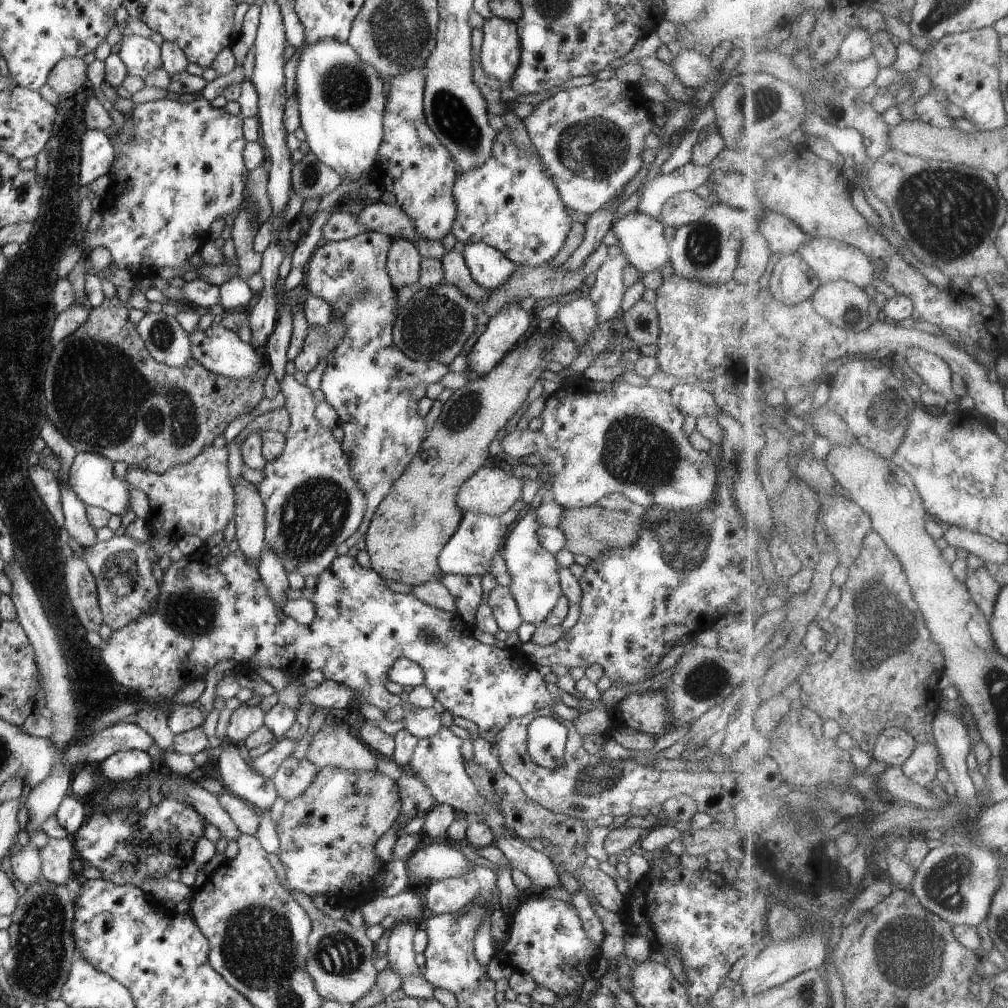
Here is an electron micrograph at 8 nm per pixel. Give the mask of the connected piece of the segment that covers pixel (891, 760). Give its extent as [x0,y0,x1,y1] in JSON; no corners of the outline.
[872,727,918,768]

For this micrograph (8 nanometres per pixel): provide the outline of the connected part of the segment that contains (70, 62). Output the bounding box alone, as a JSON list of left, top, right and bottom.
[47,56,87,95]

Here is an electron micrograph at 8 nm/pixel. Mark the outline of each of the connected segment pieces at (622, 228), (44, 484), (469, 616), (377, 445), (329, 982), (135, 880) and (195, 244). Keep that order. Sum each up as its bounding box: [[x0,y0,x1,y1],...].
[[611,212,669,274],[27,465,64,530],[441,574,484,626],[306,231,450,555],[294,892,378,1006],[71,788,207,887],[82,98,249,280]]

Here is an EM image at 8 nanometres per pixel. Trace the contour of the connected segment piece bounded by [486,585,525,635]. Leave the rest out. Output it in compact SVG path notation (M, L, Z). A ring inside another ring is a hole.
M497 585L488 594L488 602L486 604L490 606L500 631L502 630L510 635L512 632L521 631L525 627L520 617L518 606L508 587Z

